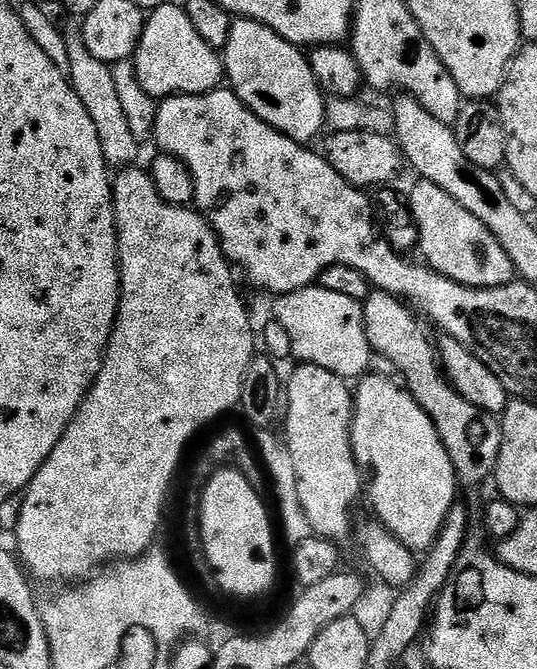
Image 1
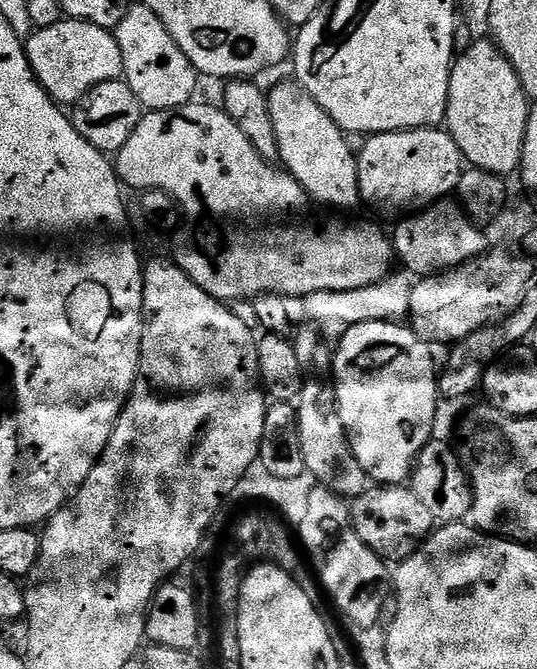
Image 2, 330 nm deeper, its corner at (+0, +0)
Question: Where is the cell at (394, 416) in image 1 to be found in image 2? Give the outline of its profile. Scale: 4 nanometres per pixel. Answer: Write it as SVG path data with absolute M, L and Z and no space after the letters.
M362 322L350 330L335 345L334 348L334 383L336 385L336 401L338 414L342 418L342 426L348 435L354 458L358 458L358 466L366 473L369 481L377 485L404 484L412 475L412 467L416 465L418 454L425 448L428 441L433 439L432 427L436 424L436 400L438 401L438 360L432 357L433 345L426 343L418 334L414 334L411 327L403 323L391 324L390 322Z

